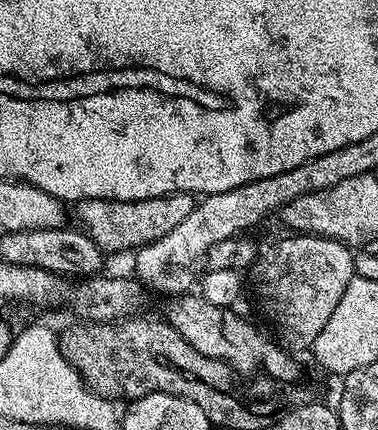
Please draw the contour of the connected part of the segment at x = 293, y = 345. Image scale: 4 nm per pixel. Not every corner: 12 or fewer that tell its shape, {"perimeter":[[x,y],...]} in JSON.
{"perimeter":[[292,233],[250,276],[289,352],[307,352],[356,275],[348,244]]}

